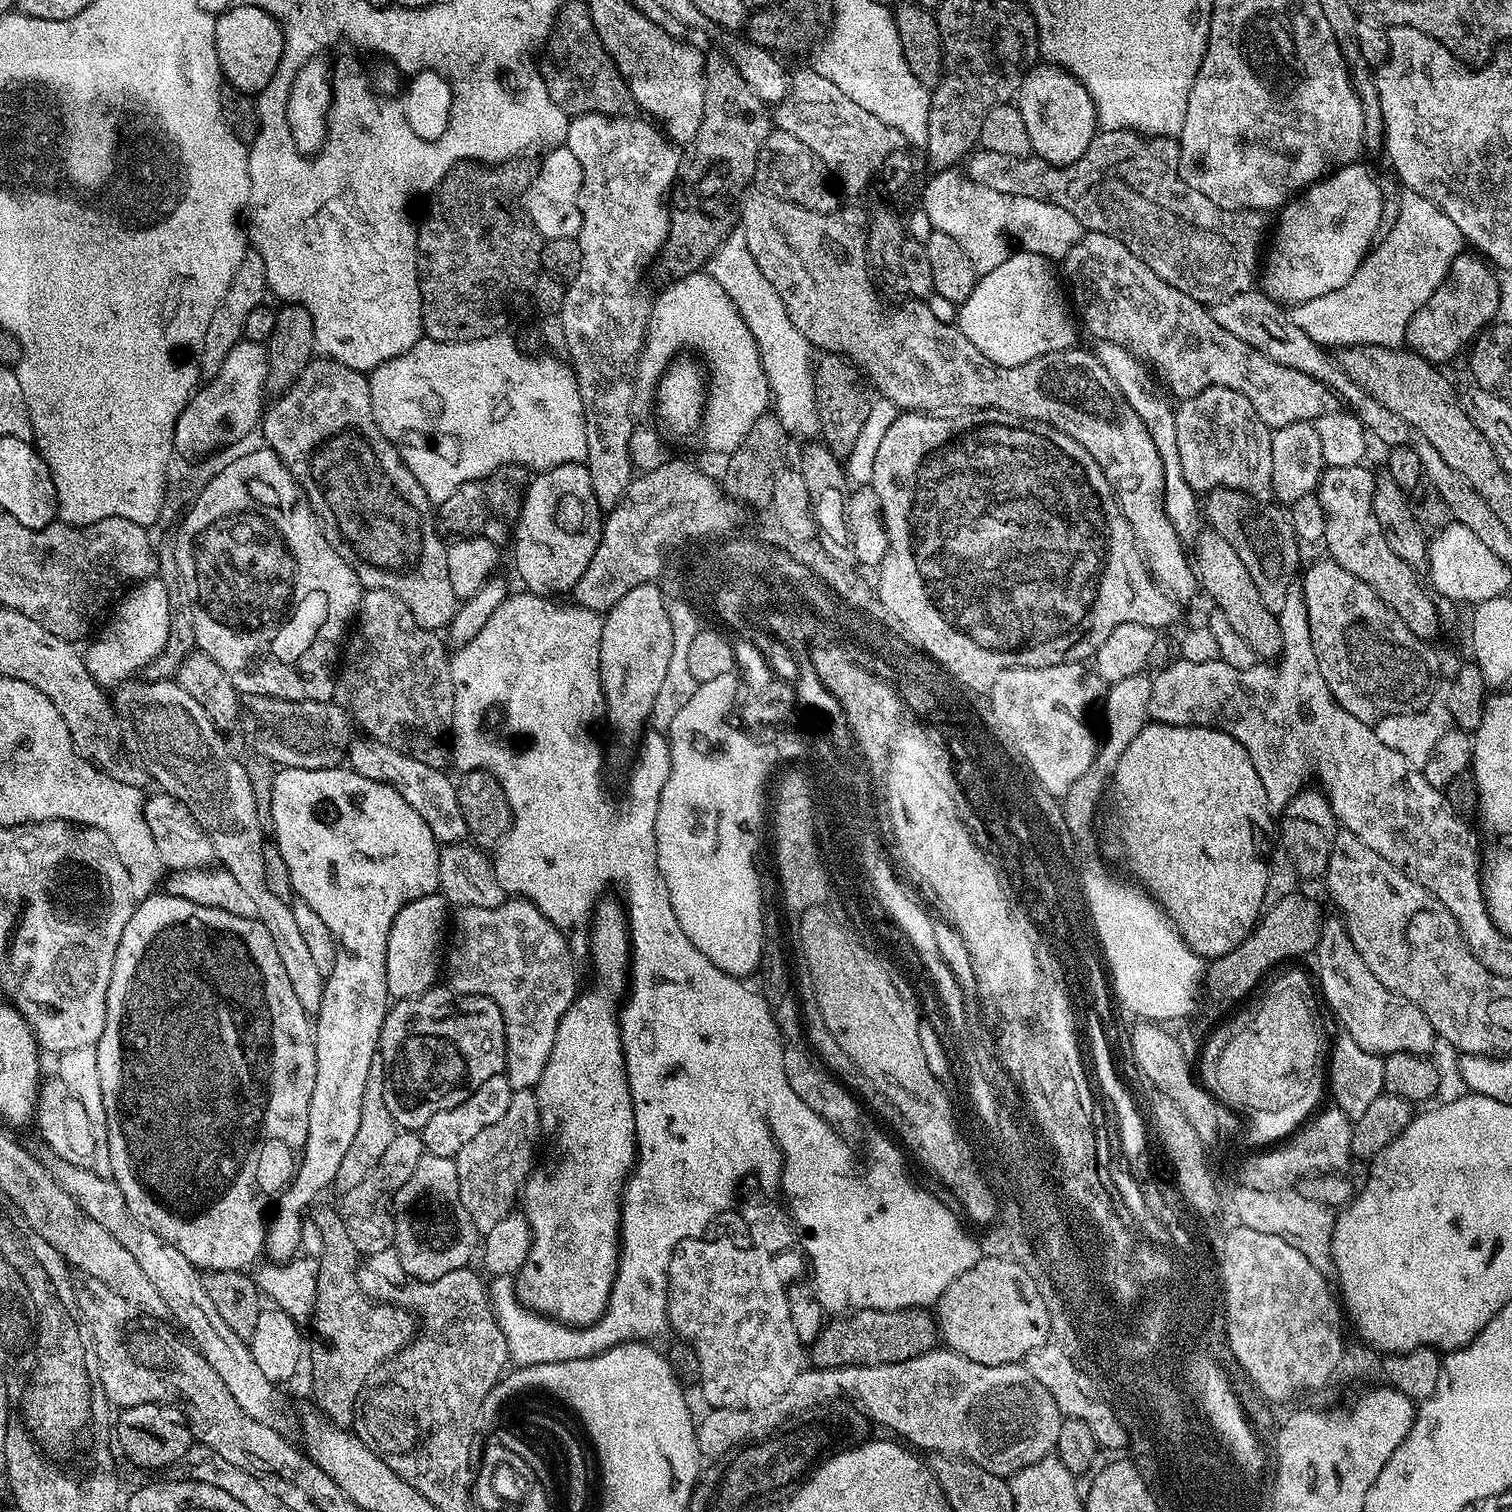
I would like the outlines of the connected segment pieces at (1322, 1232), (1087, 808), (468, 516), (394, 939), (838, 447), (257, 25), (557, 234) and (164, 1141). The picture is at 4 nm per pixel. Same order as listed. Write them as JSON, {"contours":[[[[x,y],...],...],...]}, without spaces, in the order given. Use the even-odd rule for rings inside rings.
{"contours":[[[[1234,1187],[1232,1192],[1232,1208],[1241,1225],[1250,1230],[1262,1230],[1262,1234],[1278,1234],[1282,1242],[1290,1242],[1294,1250],[1306,1254],[1314,1270],[1325,1274],[1335,1273],[1336,1267],[1332,1261],[1332,1231],[1336,1225],[1333,1209],[1318,1206],[1311,1198],[1302,1198],[1299,1190],[1275,1192],[1259,1191]]],[[[1148,674],[1122,678],[1122,682],[1107,685],[1106,695],[1102,700],[1104,728],[1116,740],[1108,740],[1105,744],[1103,741],[1099,745],[1091,770],[1082,774],[1082,778],[1078,778],[1078,782],[1074,782],[1074,786],[1070,786],[1070,790],[1062,797],[1062,811],[1068,816],[1068,820],[1072,820],[1072,828],[1076,828],[1076,832],[1084,832],[1084,828],[1088,828],[1088,816],[1092,816],[1092,800],[1105,795],[1112,769],[1115,768],[1118,758],[1122,758],[1128,741],[1134,739],[1143,730],[1144,725],[1149,723],[1151,689],[1152,676]]],[[[507,464],[494,470],[482,480],[466,482],[438,505],[438,524],[445,533],[453,532],[456,538],[481,536],[498,546],[513,539],[524,493],[530,483],[529,469],[517,464]]],[[[439,894],[423,896],[398,910],[386,942],[386,986],[389,997],[417,996],[437,983],[436,975],[442,972],[442,945],[446,940],[449,916],[450,905]]],[[[827,353],[813,369],[812,385],[819,414],[819,433],[823,444],[838,458],[846,458],[856,445],[858,434],[869,417],[871,395],[865,377],[854,364],[839,353]]],[[[233,3],[216,16],[214,42],[218,50],[221,77],[240,92],[257,94],[268,85],[278,68],[284,48],[284,30],[266,10]]],[[[557,146],[547,153],[548,157],[540,164],[540,169],[536,172],[536,177],[528,180],[528,188],[522,197],[522,207],[532,225],[545,240],[554,238],[577,239],[580,228],[583,226],[583,214],[579,210],[578,198],[580,187],[583,184],[582,166],[578,164],[578,159],[574,158],[570,150],[565,146]]],[[[157,890],[151,896],[143,897],[137,903],[134,914],[130,914],[130,922],[126,922],[124,936],[118,942],[118,950],[114,954],[114,970],[110,974],[110,990],[106,994],[106,1026],[102,1030],[102,1038],[96,1046],[98,1054],[98,1079],[102,1082],[102,1102],[106,1106],[106,1126],[108,1127],[108,1153],[110,1154],[110,1166],[112,1167],[111,1179],[115,1180],[118,1190],[122,1190],[122,1198],[126,1198],[126,1206],[142,1226],[154,1230],[170,1246],[178,1246],[186,1258],[197,1270],[208,1272],[221,1272],[222,1270],[234,1270],[239,1272],[247,1269],[247,1264],[255,1265],[261,1259],[264,1252],[264,1238],[266,1235],[266,1215],[264,1207],[271,1205],[279,1197],[280,1193],[292,1183],[292,1177],[296,1175],[300,1159],[306,1146],[306,1130],[308,1129],[308,1115],[310,1114],[310,1098],[314,1094],[314,1074],[316,1073],[316,1041],[311,1035],[304,1036],[304,1027],[309,1027],[310,1016],[302,1010],[302,1002],[294,1000],[294,990],[290,986],[290,977],[282,966],[282,958],[278,958],[278,950],[274,950],[274,938],[270,938],[270,930],[262,926],[260,920],[250,918],[238,918],[238,914],[226,914],[226,910],[214,910],[214,906],[198,906],[198,902],[186,902],[186,898],[174,898],[163,890]]]]}

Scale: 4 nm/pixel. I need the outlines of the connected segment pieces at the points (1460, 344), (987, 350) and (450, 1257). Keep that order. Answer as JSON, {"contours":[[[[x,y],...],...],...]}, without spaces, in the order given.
{"contours":[[[[1461,254],[1452,257],[1446,278],[1438,290],[1430,294],[1414,318],[1410,318],[1410,326],[1406,326],[1404,344],[1431,364],[1444,366],[1463,348],[1465,351],[1497,319],[1500,311],[1500,277],[1487,259],[1476,256]]],[[[1013,252],[1006,262],[977,279],[970,296],[958,306],[956,327],[998,366],[1022,366],[1022,362],[1073,347],[1078,320],[1065,285],[1052,268],[1053,261],[1042,254]]],[[[421,1156],[418,1166],[414,1166],[414,1174],[410,1174],[406,1186],[396,1191],[392,1199],[392,1217],[394,1218],[394,1253],[400,1259],[400,1268],[405,1277],[416,1282],[437,1280],[442,1274],[450,1274],[450,1270],[469,1267],[468,1259],[472,1250],[477,1249],[478,1233],[472,1219],[464,1209],[460,1198],[459,1180],[456,1173],[456,1161],[451,1156]]]]}

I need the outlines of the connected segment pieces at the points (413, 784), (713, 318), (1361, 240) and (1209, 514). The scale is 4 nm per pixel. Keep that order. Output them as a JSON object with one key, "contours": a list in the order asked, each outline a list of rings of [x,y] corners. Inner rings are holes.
{"contours":[[[[368,738],[363,739],[353,739],[347,745],[347,748],[349,747],[347,767],[362,774],[362,778],[374,778],[398,790],[398,794],[402,794],[402,798],[406,798],[406,802],[410,802],[410,806],[414,806],[418,814],[422,814],[422,822],[430,826],[434,838],[441,845],[455,844],[468,836],[466,818],[462,818],[460,809],[460,793],[454,780],[452,784],[451,778],[447,776],[449,774],[447,771],[426,766],[426,762],[418,762],[418,758],[409,756],[407,752],[399,752]]],[[[703,271],[691,272],[688,276],[679,277],[664,293],[660,292],[655,297],[643,354],[638,358],[642,361],[642,368],[636,368],[634,377],[637,389],[641,393],[648,392],[651,388],[653,391],[659,385],[664,371],[673,363],[672,355],[679,348],[684,347],[693,348],[701,356],[699,359],[706,365],[706,399],[702,421],[704,444],[712,452],[731,454],[744,441],[746,434],[750,434],[750,426],[754,426],[754,422],[758,422],[758,418],[769,411],[768,379],[762,370],[756,339],[754,334],[750,334],[742,314],[738,314],[734,302],[728,301],[728,295],[722,290],[722,286],[718,286],[718,282],[714,282],[712,277]]],[[[1364,162],[1346,164],[1323,180],[1311,184],[1279,209],[1276,237],[1272,240],[1272,249],[1269,252],[1267,249],[1262,264],[1262,290],[1270,299],[1284,306],[1301,304],[1310,298],[1322,298],[1322,294],[1330,294],[1330,290],[1342,290],[1342,286],[1354,278],[1358,266],[1373,247],[1378,217],[1381,215],[1382,194],[1376,181],[1377,177]]],[[[1214,488],[1202,500],[1202,512],[1207,523],[1209,520],[1212,523],[1209,525],[1218,530],[1230,546],[1234,546],[1238,558],[1242,558],[1242,566],[1246,566],[1250,578],[1254,578],[1254,586],[1258,586],[1262,606],[1277,614],[1282,606],[1286,606],[1286,598],[1294,591],[1292,579],[1295,576],[1297,579],[1302,551],[1296,538],[1296,528],[1284,517],[1283,511],[1285,509],[1275,503],[1255,500],[1233,488]]]]}

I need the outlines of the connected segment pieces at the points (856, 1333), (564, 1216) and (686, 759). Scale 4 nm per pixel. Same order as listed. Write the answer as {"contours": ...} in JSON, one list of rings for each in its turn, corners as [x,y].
{"contours":[[[[927,1307],[898,1310],[857,1308],[847,1314],[836,1314],[810,1346],[810,1360],[818,1368],[841,1368],[851,1364],[889,1364],[933,1351],[938,1344],[938,1329],[933,1313]]],[[[604,898],[597,903],[590,921],[590,961],[592,960],[592,972],[597,976],[596,985],[593,988],[588,988],[577,995],[576,1000],[568,1007],[566,1014],[562,1014],[562,1022],[558,1022],[558,1034],[554,1034],[554,1050],[550,1050],[550,1058],[546,1062],[546,1070],[542,1070],[542,1078],[536,1084],[534,1089],[536,1097],[538,1098],[538,1114],[540,1115],[540,1130],[541,1133],[546,1134],[546,1144],[548,1140],[548,1161],[544,1165],[541,1163],[539,1166],[533,1167],[532,1173],[528,1175],[528,1180],[525,1181],[522,1189],[522,1202],[524,1198],[524,1208],[522,1207],[522,1215],[528,1222],[528,1229],[531,1232],[532,1241],[530,1248],[526,1254],[526,1260],[522,1262],[519,1272],[514,1277],[516,1286],[516,1296],[520,1299],[520,1303],[526,1305],[530,1312],[538,1312],[542,1316],[551,1316],[553,1320],[562,1323],[570,1324],[573,1326],[587,1326],[596,1323],[605,1312],[609,1311],[610,1305],[608,1299],[612,1293],[612,1284],[616,1281],[616,1265],[620,1263],[620,1206],[622,1203],[622,1193],[624,1185],[632,1171],[633,1164],[636,1163],[636,1127],[634,1126],[634,1110],[632,1109],[632,1099],[630,1098],[630,1090],[628,1089],[628,1076],[624,1073],[624,1051],[622,1050],[622,1042],[620,1041],[620,1025],[618,1023],[618,1001],[621,999],[622,993],[626,988],[626,981],[630,976],[630,937],[628,934],[628,918],[626,915],[626,908],[619,899],[608,900]]],[[[722,674],[719,678],[710,678],[710,682],[697,684],[694,690],[694,698],[686,702],[682,711],[670,722],[666,733],[668,749],[670,750],[670,778],[666,786],[662,786],[662,794],[658,802],[658,818],[654,822],[654,834],[656,835],[656,853],[658,854],[658,870],[666,882],[666,890],[670,890],[670,906],[674,906],[674,918],[678,918],[678,926],[682,926],[682,934],[694,942],[696,949],[718,970],[722,970],[727,976],[748,978],[755,973],[756,955],[760,952],[760,900],[756,900],[756,876],[752,876],[752,868],[748,865],[752,860],[752,844],[754,843],[754,825],[758,814],[758,805],[766,798],[766,794],[760,788],[760,780],[764,780],[764,764],[768,764],[768,754],[761,751],[763,743],[752,744],[750,740],[744,740],[744,730],[732,732],[728,724],[724,724],[724,712],[728,712],[728,700],[732,700],[733,674]]]]}

